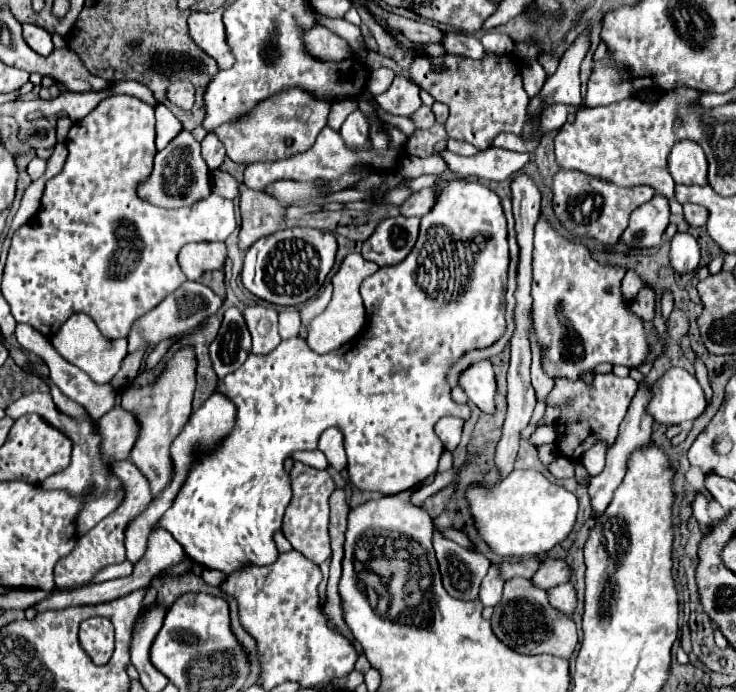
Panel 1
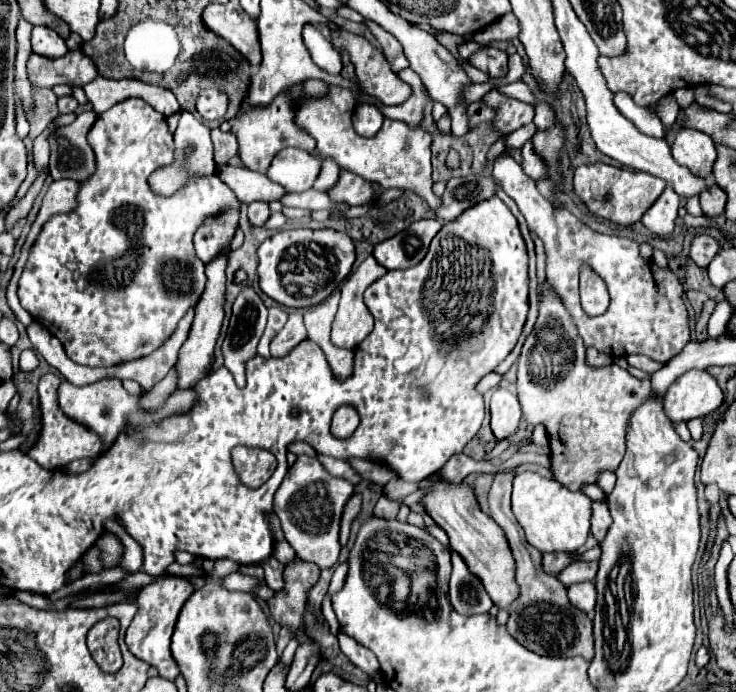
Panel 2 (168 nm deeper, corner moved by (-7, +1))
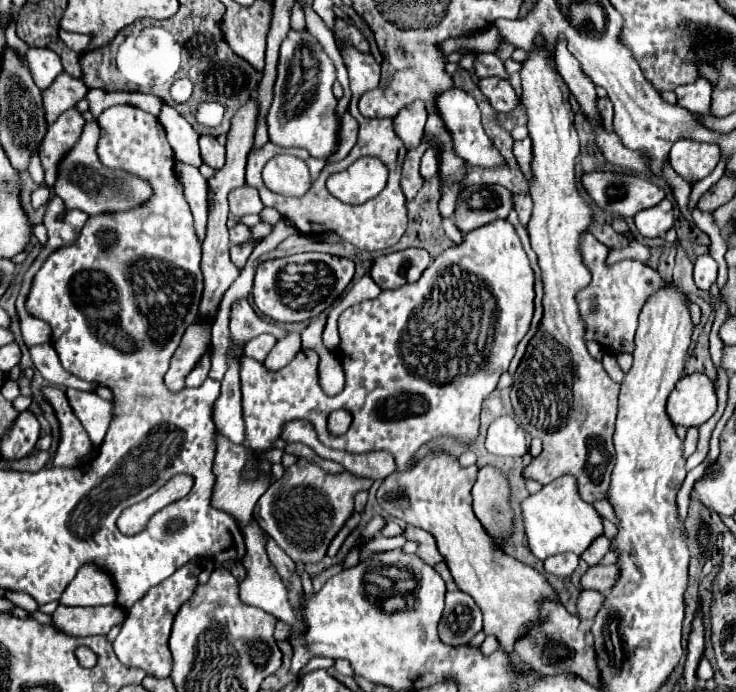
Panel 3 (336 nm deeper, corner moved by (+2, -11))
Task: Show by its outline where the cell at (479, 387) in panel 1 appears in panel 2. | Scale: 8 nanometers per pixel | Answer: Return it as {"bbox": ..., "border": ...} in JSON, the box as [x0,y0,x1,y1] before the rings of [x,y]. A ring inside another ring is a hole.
{"bbox":[491,388,521,440],"border":[[[497,388],[491,396],[491,428],[497,440],[507,440],[517,434],[521,422],[521,406],[515,394]]]}

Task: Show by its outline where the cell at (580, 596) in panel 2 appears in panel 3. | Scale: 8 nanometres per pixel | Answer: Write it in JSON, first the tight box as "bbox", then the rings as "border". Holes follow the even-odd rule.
{"bbox":[576,590,604,620],"border":[[[582,590],[578,594],[578,600],[576,600],[576,610],[578,610],[578,616],[580,620],[592,620],[602,604],[604,596],[600,592],[594,592],[594,590]]]}

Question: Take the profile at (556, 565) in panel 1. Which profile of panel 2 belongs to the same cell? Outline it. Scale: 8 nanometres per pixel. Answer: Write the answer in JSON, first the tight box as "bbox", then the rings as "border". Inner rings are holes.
{"bbox":[557,560,599,586],"border":[[[577,560],[575,564],[571,564],[571,568],[565,568],[563,572],[559,572],[557,578],[559,578],[559,582],[561,582],[563,586],[571,586],[571,584],[577,584],[577,582],[595,580],[597,570],[599,570],[599,564],[597,564],[597,562]]]}

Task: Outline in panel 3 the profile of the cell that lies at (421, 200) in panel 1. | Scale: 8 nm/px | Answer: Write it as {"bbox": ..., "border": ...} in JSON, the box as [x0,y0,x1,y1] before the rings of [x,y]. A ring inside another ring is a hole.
{"bbox":[454,184,512,232],"border":[[[476,184],[462,188],[458,194],[458,204],[454,210],[454,224],[462,232],[470,232],[482,224],[506,218],[512,210],[512,192],[504,186]]]}

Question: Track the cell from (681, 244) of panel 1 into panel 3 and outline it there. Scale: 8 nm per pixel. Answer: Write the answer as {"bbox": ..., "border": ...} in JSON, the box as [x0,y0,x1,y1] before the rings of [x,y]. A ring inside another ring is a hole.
{"bbox":[694,254,718,290],"border":[[[700,254],[696,256],[694,262],[694,282],[700,290],[708,290],[716,282],[716,272],[718,264],[710,254]]]}

